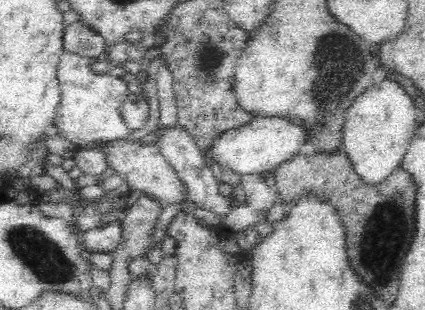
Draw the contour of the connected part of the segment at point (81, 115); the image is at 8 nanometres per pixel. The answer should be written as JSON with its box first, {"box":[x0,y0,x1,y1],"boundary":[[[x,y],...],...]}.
{"box":[53,52,132,150],"boundary":[[[64,52],[57,64],[57,79],[60,83],[61,100],[56,109],[53,131],[60,133],[60,137],[72,141],[77,150],[80,148],[94,148],[96,143],[102,141],[110,142],[129,138],[129,130],[122,118],[122,106],[128,102],[132,96],[128,93],[128,82],[120,77],[103,74],[99,75],[92,70],[92,64],[97,59],[91,56],[79,55],[72,52]]]}

